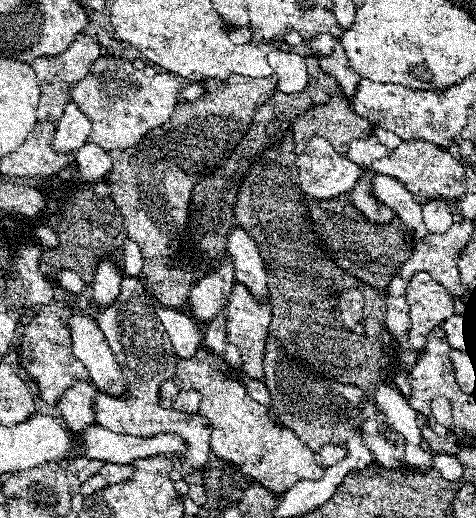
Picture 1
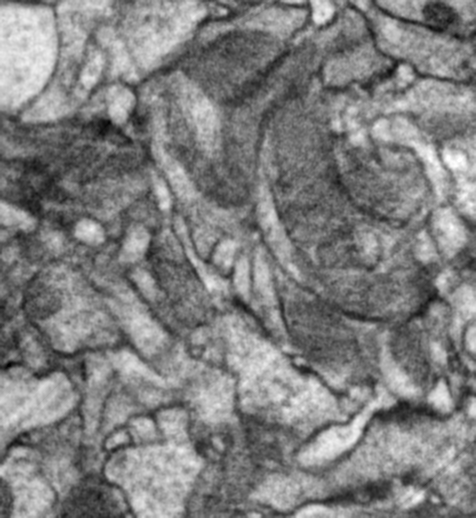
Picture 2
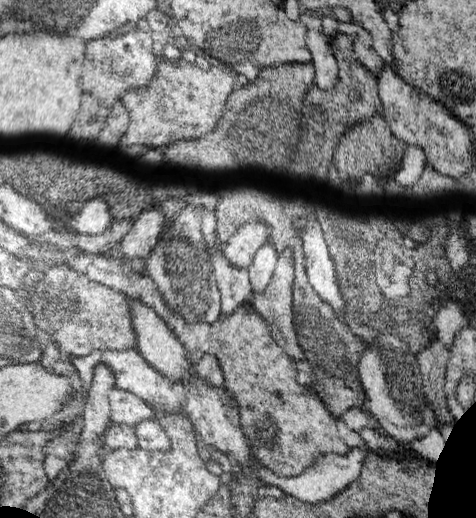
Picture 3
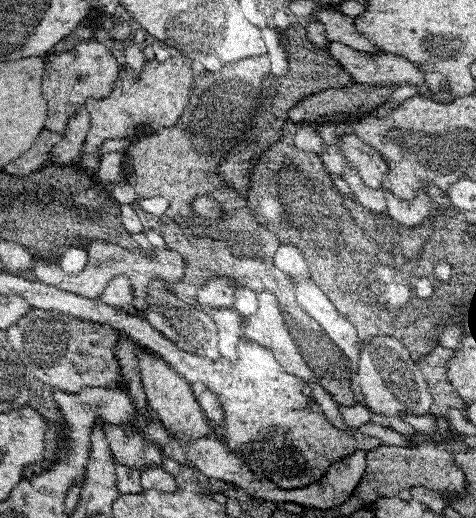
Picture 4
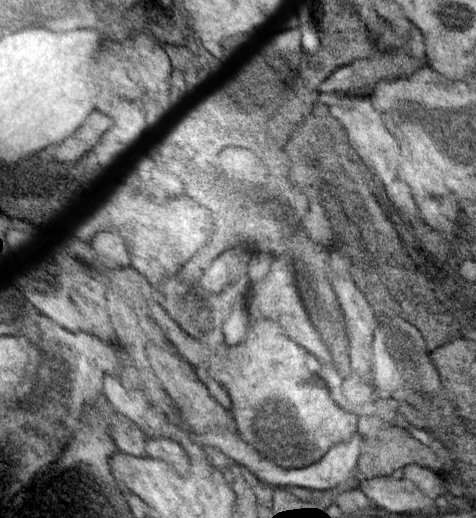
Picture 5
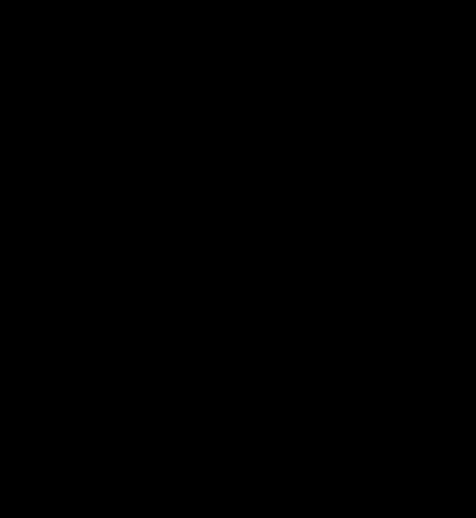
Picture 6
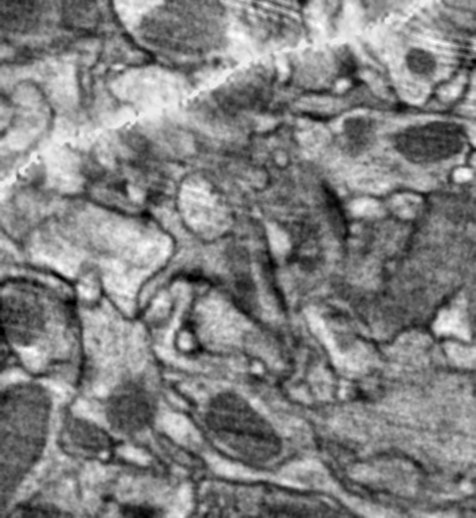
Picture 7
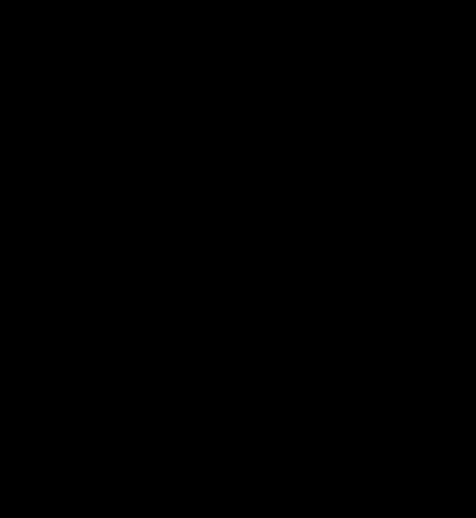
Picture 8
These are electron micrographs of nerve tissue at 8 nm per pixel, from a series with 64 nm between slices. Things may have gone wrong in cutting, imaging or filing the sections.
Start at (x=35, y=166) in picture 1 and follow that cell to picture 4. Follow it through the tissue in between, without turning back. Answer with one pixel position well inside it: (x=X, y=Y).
(x=40, y=154)

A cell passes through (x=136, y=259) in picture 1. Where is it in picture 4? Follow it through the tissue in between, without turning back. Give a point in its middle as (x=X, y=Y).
(x=130, y=220)

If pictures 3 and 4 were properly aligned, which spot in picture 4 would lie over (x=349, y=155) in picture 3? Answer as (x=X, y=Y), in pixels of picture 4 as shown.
(x=306, y=110)

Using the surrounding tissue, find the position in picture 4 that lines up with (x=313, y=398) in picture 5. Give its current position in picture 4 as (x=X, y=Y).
(x=309, y=422)

